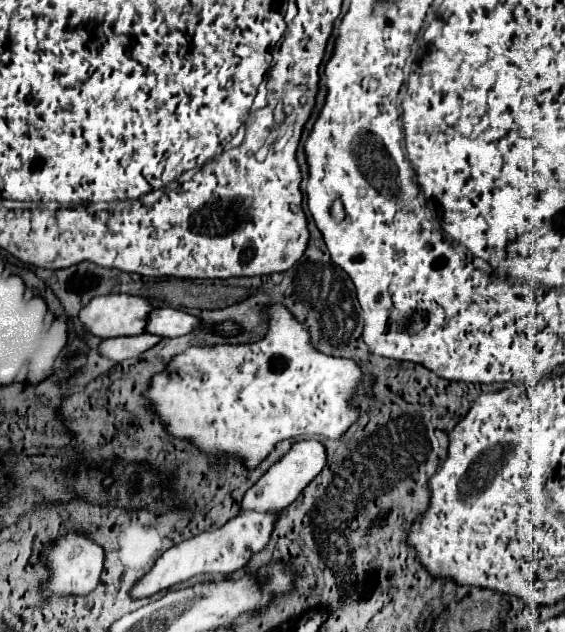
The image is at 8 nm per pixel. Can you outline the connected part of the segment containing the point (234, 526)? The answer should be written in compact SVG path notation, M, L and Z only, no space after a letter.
M244 511L242 515L230 519L224 527L220 527L212 533L202 533L202 535L196 535L184 543L170 547L154 563L154 567L146 575L142 575L142 579L138 579L138 583L134 583L134 587L130 589L130 597L132 599L150 597L158 591L166 591L166 589L174 587L176 583L182 583L194 575L200 575L200 573L212 573L212 575L218 575L218 573L226 575L228 573L230 575L238 569L242 569L248 563L248 559L268 543L274 521L276 521L274 513Z

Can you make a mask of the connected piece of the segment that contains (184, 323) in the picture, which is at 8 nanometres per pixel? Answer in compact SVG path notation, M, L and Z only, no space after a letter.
M164 307L164 309L150 311L144 331L158 337L180 337L180 335L190 333L196 327L196 323L198 323L196 317L178 309Z

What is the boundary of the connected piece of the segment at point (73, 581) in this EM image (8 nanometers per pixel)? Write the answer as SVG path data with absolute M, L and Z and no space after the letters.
M70 531L60 535L56 541L48 541L38 557L38 565L48 571L48 577L40 583L40 597L50 599L52 595L86 595L94 591L104 571L104 561L104 549L86 533Z

